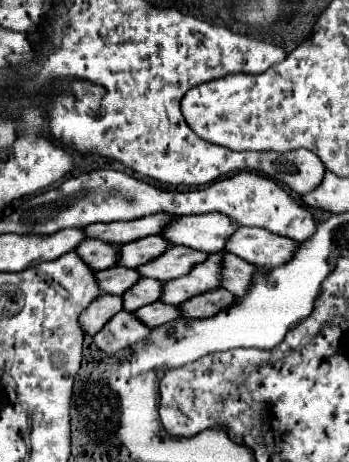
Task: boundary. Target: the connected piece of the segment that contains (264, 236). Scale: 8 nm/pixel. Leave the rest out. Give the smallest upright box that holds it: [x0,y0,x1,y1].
[225,226,299,270]

